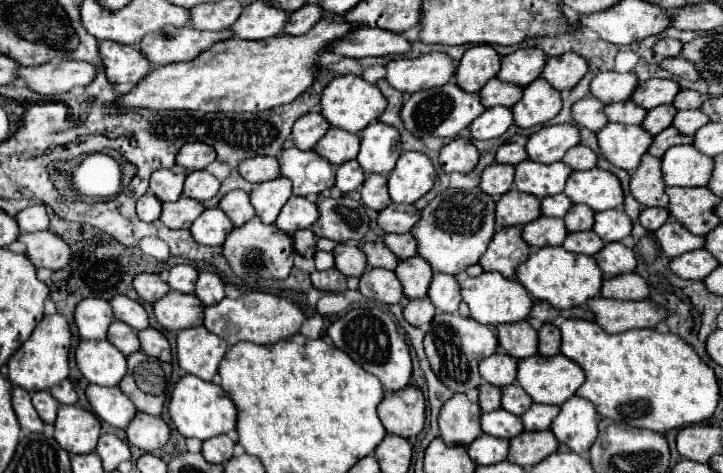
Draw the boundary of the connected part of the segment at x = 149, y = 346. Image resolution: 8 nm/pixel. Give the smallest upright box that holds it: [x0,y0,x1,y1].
[138,327,172,361]

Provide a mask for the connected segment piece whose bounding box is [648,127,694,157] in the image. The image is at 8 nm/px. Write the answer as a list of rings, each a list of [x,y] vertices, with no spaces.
[[[668,127],[668,129],[664,129],[662,133],[658,133],[654,137],[652,147],[650,147],[648,153],[654,155],[654,157],[662,157],[670,147],[682,145],[682,143],[692,143],[692,141],[694,141],[692,135],[682,135],[676,127]]]

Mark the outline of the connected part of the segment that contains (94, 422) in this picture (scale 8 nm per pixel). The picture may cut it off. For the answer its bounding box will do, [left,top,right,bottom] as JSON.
[54,405,102,455]

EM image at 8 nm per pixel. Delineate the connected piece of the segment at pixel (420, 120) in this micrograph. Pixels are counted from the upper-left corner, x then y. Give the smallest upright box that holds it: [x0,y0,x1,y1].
[400,81,486,139]

